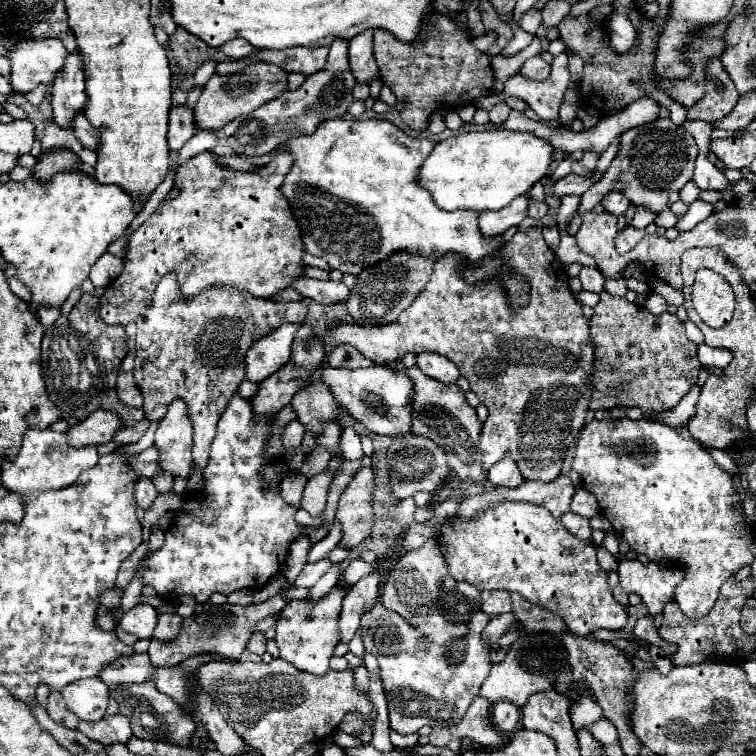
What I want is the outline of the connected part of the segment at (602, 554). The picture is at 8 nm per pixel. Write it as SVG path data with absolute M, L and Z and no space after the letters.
M596 546L598 548L598 562L600 562L600 566L606 570L606 572L610 572L610 570L616 570L618 568L618 562L616 562L616 558L604 548L604 546Z

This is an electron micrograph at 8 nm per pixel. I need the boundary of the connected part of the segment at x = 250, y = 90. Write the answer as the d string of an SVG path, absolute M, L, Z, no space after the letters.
M255 62L247 66L243 72L238 74L214 74L208 84L204 86L200 100L194 106L194 126L196 132L202 130L222 130L228 122L242 114L250 114L256 108L264 106L272 98L278 98L288 88L286 72L272 64Z

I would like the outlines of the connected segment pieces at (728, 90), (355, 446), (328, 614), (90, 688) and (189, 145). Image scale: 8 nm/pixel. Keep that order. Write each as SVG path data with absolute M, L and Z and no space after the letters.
M710 58L706 62L704 86L706 86L706 92L694 106L688 108L688 118L690 120L698 118L706 122L722 120L734 108L738 100L738 92L728 72L724 70L720 58Z
M344 428L342 436L340 436L340 448L344 452L346 460L362 460L362 446L360 446L360 438L356 436L356 432L352 428Z
M332 588L332 592L316 604L310 604L306 600L288 602L276 626L276 644L280 648L280 656L302 672L324 676L328 672L332 650L340 642L336 622L338 622L338 614L342 608L342 598L344 594L338 588Z
M82 678L70 682L62 698L80 720L100 720L108 706L108 686L100 678Z
M216 132L194 134L194 138L190 138L190 140L182 146L182 150L178 152L178 160L174 162L174 166L182 164L184 160L188 160L188 158L192 158L192 156L196 156L196 154L200 154L202 150L212 150L212 148L216 146L216 142L218 142Z

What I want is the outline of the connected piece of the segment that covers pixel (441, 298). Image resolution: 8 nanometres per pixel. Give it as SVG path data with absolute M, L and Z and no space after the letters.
M538 226L516 232L514 238L502 246L498 258L502 258L504 266L508 266L508 272L520 274L530 286L528 304L520 306L518 310L510 304L510 294L502 282L502 276L470 284L462 274L462 270L466 270L466 260L460 254L444 254L434 264L434 272L426 288L396 322L384 326L358 326L340 322L326 330L322 342L332 346L350 344L376 364L388 364L402 358L406 352L436 352L448 356L458 366L460 374L470 382L472 392L490 412L480 432L482 468L488 470L494 462L512 458L526 480L550 482L560 474L566 448L576 442L592 398L590 378L596 354L588 340L590 326L582 314L582 306L570 292L566 266L548 248Z

